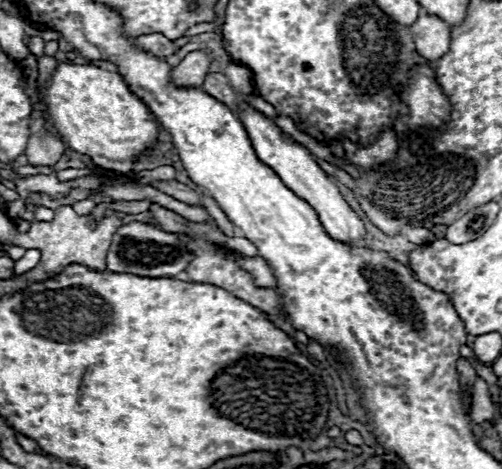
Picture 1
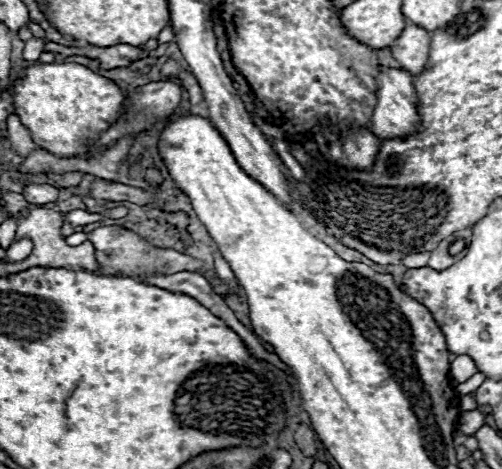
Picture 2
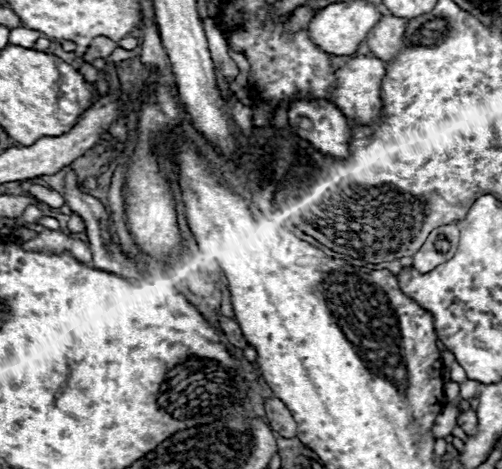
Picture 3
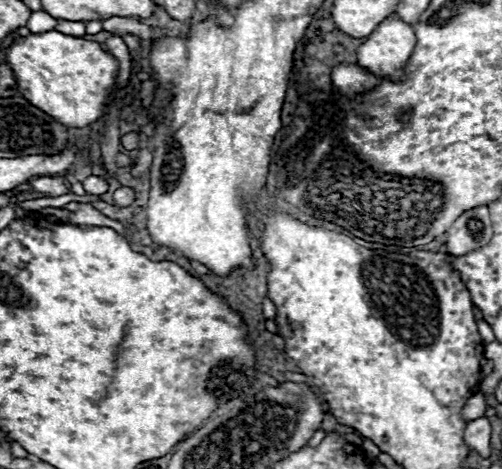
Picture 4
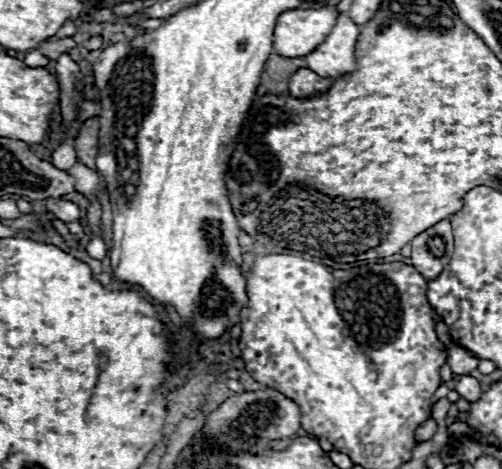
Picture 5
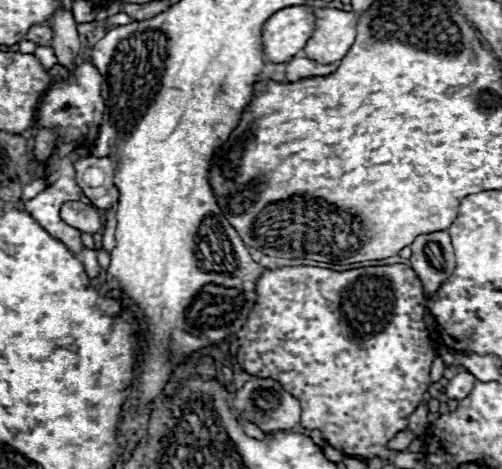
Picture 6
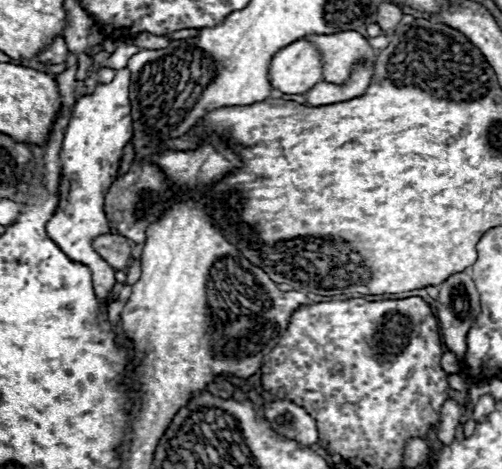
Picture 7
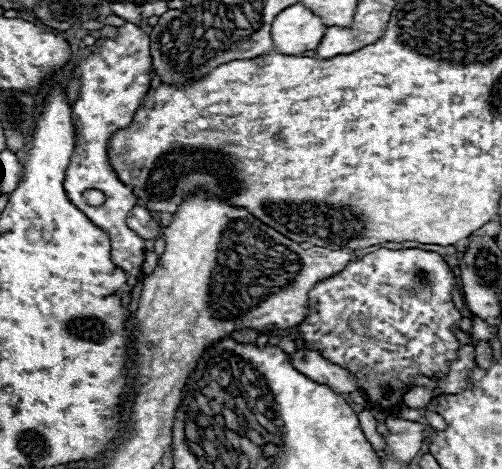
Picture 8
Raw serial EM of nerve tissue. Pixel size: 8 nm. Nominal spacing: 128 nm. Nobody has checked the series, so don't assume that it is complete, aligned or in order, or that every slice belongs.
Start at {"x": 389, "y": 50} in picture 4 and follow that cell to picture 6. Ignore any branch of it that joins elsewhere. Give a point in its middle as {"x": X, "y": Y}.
{"x": 336, "y": 30}

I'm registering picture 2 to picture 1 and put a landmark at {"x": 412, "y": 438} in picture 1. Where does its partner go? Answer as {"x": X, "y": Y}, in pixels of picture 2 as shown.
{"x": 384, "y": 457}

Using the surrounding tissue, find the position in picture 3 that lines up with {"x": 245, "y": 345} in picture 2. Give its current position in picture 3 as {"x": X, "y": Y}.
{"x": 230, "y": 338}

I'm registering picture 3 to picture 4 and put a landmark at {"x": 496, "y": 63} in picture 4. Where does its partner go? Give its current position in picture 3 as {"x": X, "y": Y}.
{"x": 458, "y": 89}

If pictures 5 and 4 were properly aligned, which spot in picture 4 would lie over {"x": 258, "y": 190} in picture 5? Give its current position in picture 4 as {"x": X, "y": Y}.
{"x": 299, "y": 171}

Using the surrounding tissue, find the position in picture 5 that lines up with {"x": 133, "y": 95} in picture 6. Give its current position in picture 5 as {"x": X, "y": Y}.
{"x": 133, "y": 99}

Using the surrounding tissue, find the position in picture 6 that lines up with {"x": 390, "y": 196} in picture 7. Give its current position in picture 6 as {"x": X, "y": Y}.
{"x": 367, "y": 164}

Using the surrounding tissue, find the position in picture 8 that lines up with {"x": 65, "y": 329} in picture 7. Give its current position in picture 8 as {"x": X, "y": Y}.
{"x": 86, "y": 293}

